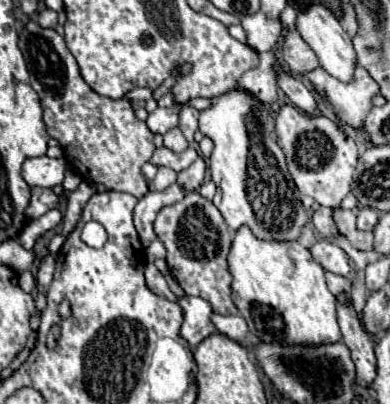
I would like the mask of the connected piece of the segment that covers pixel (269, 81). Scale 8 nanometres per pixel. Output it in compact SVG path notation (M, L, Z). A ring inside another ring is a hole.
M259 49L259 67L243 73L237 81L237 89L247 91L247 95L255 95L265 105L273 105L277 101L277 83L275 83L275 53L271 49Z

